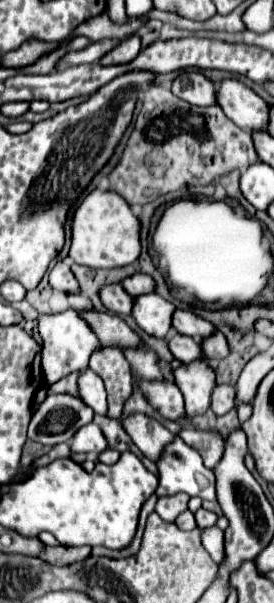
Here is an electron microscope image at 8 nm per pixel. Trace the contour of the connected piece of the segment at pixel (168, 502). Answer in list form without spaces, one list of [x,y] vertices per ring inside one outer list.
[[[177,494],[177,496],[165,496],[165,498],[159,498],[157,500],[157,506],[155,506],[155,512],[161,516],[161,520],[165,522],[175,522],[175,518],[187,510],[187,502],[189,502],[189,496],[185,494]]]

